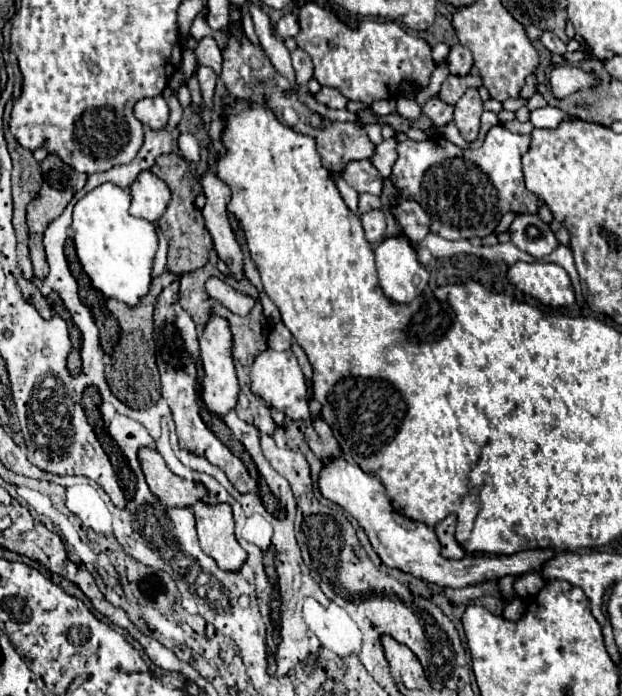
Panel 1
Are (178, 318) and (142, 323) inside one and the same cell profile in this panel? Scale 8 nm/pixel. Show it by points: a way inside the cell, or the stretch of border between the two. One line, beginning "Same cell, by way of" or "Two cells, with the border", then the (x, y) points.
Two cells, with the border (161, 397), (161, 379), (158, 366), (156, 365), (155, 341), (153, 338), (153, 312), (162, 291), (178, 279)

